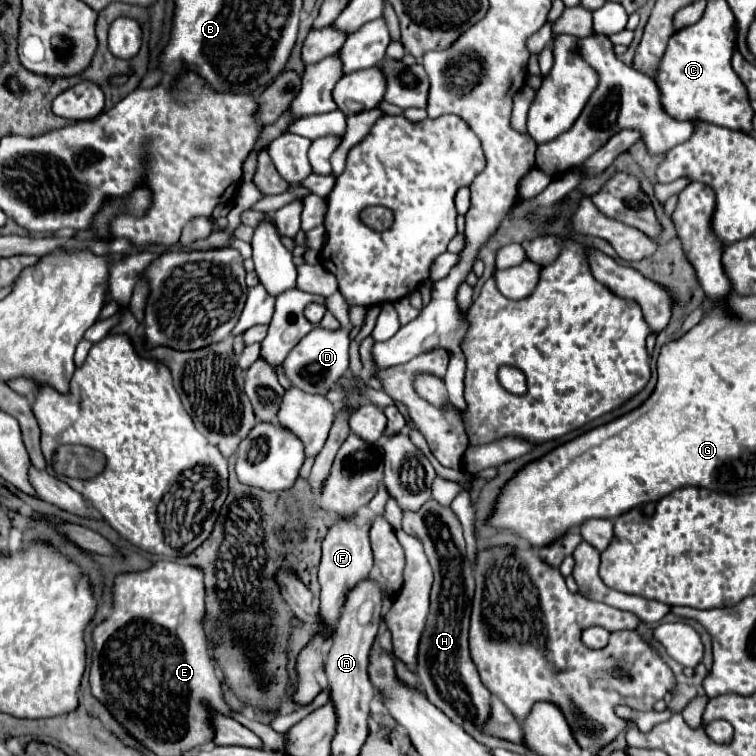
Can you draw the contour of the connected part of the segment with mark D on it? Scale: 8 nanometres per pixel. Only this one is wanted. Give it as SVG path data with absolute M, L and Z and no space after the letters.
M339 291L326 298L326 308L328 308L328 312L332 312L338 318L342 328L336 330L336 332L330 332L330 330L324 330L324 328L314 328L310 334L306 334L292 348L292 352L286 356L286 362L282 362L284 374L294 388L298 388L302 392L308 392L308 394L322 394L322 396L330 388L334 388L336 380L342 374L346 374L346 370L348 370L348 346L350 346L348 332L352 328L352 322L348 318L348 308L350 306Z

